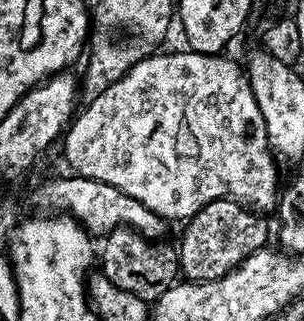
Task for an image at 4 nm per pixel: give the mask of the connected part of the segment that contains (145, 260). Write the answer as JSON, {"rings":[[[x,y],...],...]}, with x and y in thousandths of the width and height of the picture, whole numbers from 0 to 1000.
{"rings":[[[378,713],[339,741],[342,791],[326,791],[326,835],[365,875],[408,907],[428,907],[490,944],[582,885],[592,847],[592,794],[576,760],[526,763],[523,748],[490,745],[441,713]]]}

